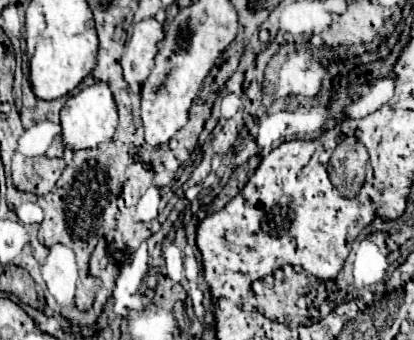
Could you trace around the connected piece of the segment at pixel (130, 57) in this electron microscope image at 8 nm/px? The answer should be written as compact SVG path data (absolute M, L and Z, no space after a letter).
M154 17L134 25L132 37L122 55L122 73L130 87L140 87L146 81L154 67L154 57L162 39L162 23L158 23Z

